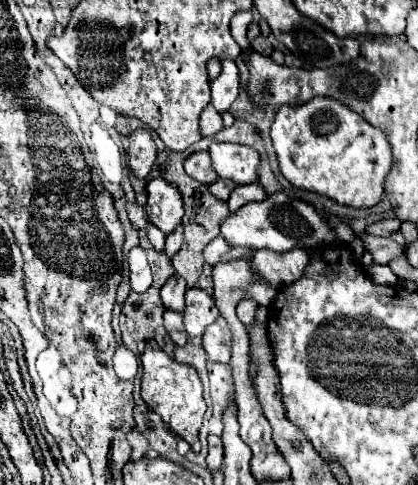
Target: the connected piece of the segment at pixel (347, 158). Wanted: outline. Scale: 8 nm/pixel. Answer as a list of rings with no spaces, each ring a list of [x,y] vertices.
[[[316,97],[304,105],[280,107],[272,123],[270,137],[278,157],[280,173],[294,187],[326,195],[334,199],[336,203],[350,205],[350,207],[374,207],[382,199],[384,179],[392,163],[390,145],[378,127],[372,127],[370,123],[366,123],[358,113],[354,113],[352,109],[346,109],[346,105],[342,105],[340,101],[328,99],[328,97]]]

